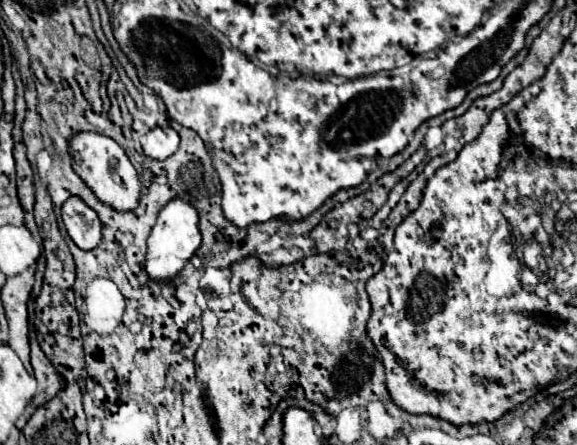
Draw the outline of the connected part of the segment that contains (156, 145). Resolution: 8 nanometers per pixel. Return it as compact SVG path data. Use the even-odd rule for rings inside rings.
M169 125L155 127L143 137L145 155L159 159L159 161L173 155L177 151L177 147L179 147L179 133Z

